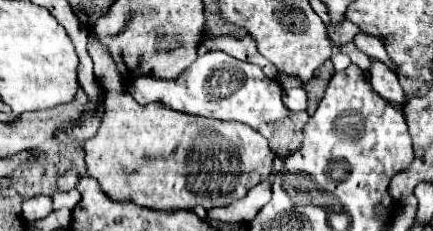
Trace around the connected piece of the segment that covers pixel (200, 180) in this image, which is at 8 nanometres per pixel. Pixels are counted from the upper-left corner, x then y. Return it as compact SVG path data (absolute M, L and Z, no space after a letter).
M88 29L88 53L94 61L94 77L106 93L106 113L98 133L84 143L88 175L94 177L102 191L116 201L132 201L140 207L156 211L174 211L174 209L194 209L202 205L204 209L228 205L246 197L246 193L262 181L268 181L272 175L272 163L276 153L270 149L268 141L254 129L244 123L234 121L214 121L194 115L184 115L162 105L138 105L130 91L126 91L124 77L118 73L110 51L94 37L94 29Z

